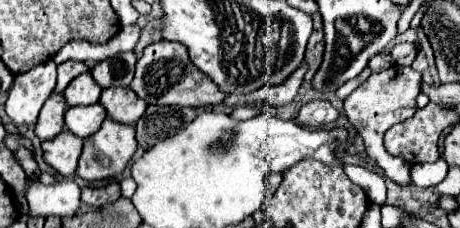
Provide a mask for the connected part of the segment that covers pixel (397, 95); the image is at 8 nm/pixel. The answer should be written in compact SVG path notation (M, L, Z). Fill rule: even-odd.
M391 66L389 70L383 70L383 72L379 72L379 74L371 74L367 82L363 82L357 90L353 90L353 92L345 98L345 114L347 114L349 122L357 128L357 132L363 136L365 150L367 150L369 158L375 160L375 162L381 166L381 170L385 172L385 176L387 176L389 180L393 180L395 184L399 184L399 186L411 186L409 164L405 164L405 160L401 160L401 158L391 156L391 154L385 150L385 146L383 146L383 134L385 134L391 126L395 126L395 124L399 124L399 122L403 122L403 120L407 120L407 118L411 118L411 116L415 114L415 110L417 110L417 108L415 108L415 98L417 98L419 92L421 92L421 74L419 74L419 72L415 72L415 70L409 68L409 66Z

